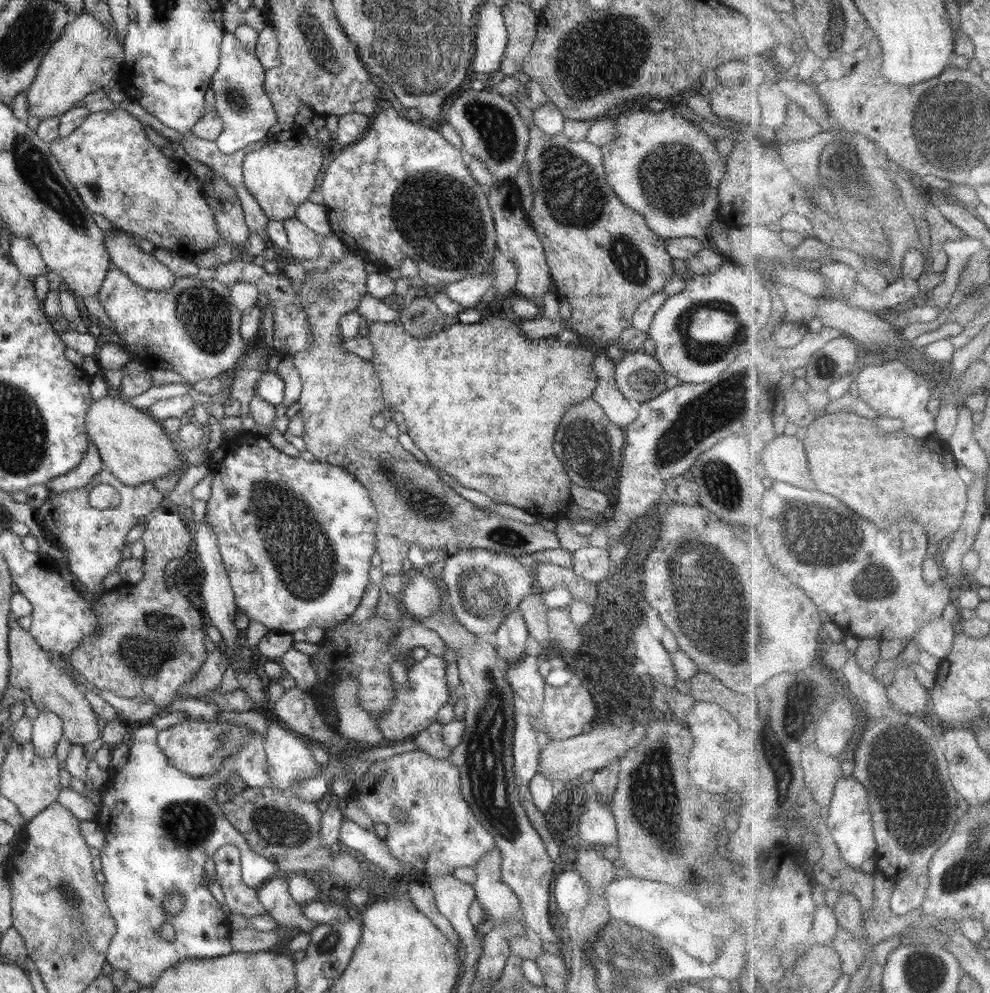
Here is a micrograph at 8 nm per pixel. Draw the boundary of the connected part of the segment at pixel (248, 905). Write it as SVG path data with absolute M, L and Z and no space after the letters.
M225 844L214 853L216 876L223 890L226 906L230 912L246 918L264 915L266 908L258 900L256 889L248 886L242 878L241 854L236 846Z

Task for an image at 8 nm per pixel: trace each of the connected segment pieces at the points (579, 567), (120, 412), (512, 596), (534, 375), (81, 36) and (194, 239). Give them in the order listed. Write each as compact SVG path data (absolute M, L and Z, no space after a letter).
M598 547L580 548L573 553L573 572L586 581L598 584L607 579L609 549Z
M114 393L96 399L86 409L86 434L89 442L96 444L106 469L122 484L136 486L154 482L170 473L183 473L187 462L176 449L169 433L154 417L143 409L136 408Z
M484 548L463 549L456 555L449 556L444 569L441 570L440 580L448 591L448 600L452 605L454 615L469 632L476 635L495 632L504 621L504 617L510 611L519 608L522 599L530 595L530 591L535 590L536 585L533 567L524 567L516 560L516 557L491 552Z
M490 317L479 323L463 324L456 323L448 325L442 332L428 337L416 338L408 334L399 322L380 322L364 318L364 324L368 324L368 341L374 347L374 358L370 358L382 385L382 393L386 399L386 407L396 412L400 420L406 424L406 432L412 437L416 446L428 457L431 466L439 472L450 475L456 482L465 488L482 492L485 496L493 499L496 503L508 504L518 510L526 510L533 516L544 516L549 520L557 521L566 518L565 512L572 503L571 489L572 482L564 468L562 461L552 452L552 442L554 442L554 432L562 420L562 415L566 413L568 407L578 403L588 397L592 397L594 388L598 384L598 375L594 373L594 352L584 350L576 343L564 342L557 338L541 338L532 340L520 333L520 327L510 319L500 317Z
M83 8L39 63L35 80L26 92L28 116L31 114L42 120L64 114L81 104L90 93L118 83L124 62L123 44L119 42L119 32L112 18L107 30L99 18Z
M118 103L114 104L114 108L110 111L90 113L86 117L86 120L84 120L78 128L72 131L72 134L68 134L66 138L58 136L56 140L52 141L53 142L49 144L52 155L59 161L62 169L64 169L64 173L66 173L66 177L70 179L70 183L76 187L80 199L84 201L84 204L88 207L90 212L96 212L96 214L104 216L104 218L112 222L112 225L114 225L116 229L128 234L131 238L142 237L142 239L150 241L155 247L178 253L179 255L186 256L186 258L192 258L196 253L223 244L224 240L220 238L220 234L218 234L218 226L216 226L216 220L214 220L214 212L212 208L208 206L204 195L202 195L201 183L197 179L196 174L194 174L194 172L192 172L192 170L180 160L174 161L168 158L168 156L164 156L161 148L156 144L153 144L148 140L148 137L146 137L142 122L134 117L132 113L126 111L126 109L122 109Z

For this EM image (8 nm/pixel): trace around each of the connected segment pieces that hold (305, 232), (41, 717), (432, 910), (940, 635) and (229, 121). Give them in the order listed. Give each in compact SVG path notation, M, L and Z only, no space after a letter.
M295 216L283 221L284 230L289 242L287 257L312 260L322 252L319 234L302 224Z
M40 711L33 720L30 740L36 755L52 757L56 754L56 746L62 736L62 719L54 712Z
M412 880L408 884L407 892L412 902L414 902L414 906L416 906L422 914L426 914L426 916L434 922L434 926L440 928L440 932L442 932L456 948L459 948L462 944L458 933L448 918L438 910L430 886L418 880Z
M942 617L926 623L916 634L914 642L919 643L924 651L945 660L954 651L957 635L952 620Z
M229 39L223 43L219 66L211 79L216 98L214 110L223 120L222 132L214 142L223 154L235 154L250 144L269 138L268 130L276 126L277 114L264 89L267 70L255 54L245 52Z

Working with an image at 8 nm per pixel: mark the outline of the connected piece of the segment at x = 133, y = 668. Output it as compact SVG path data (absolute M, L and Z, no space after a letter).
M163 496L157 510L139 519L142 523L146 523L146 531L140 539L144 542L146 550L146 555L142 559L144 579L138 584L122 582L116 588L106 592L104 596L100 596L93 610L98 628L103 628L102 633L92 639L89 636L85 637L80 645L65 657L68 666L72 670L78 670L96 688L110 690L124 698L150 696L150 700L160 708L159 713L168 713L169 711L165 709L172 706L174 700L182 699L176 698L178 690L184 684L188 684L192 676L196 676L196 672L202 668L208 655L204 644L208 623L204 620L204 614L194 608L192 602L183 596L175 585L166 586L164 580L166 565L174 559L184 557L188 553L188 546L193 541L186 528L186 520L180 518L180 512L182 508L171 502L169 496Z

